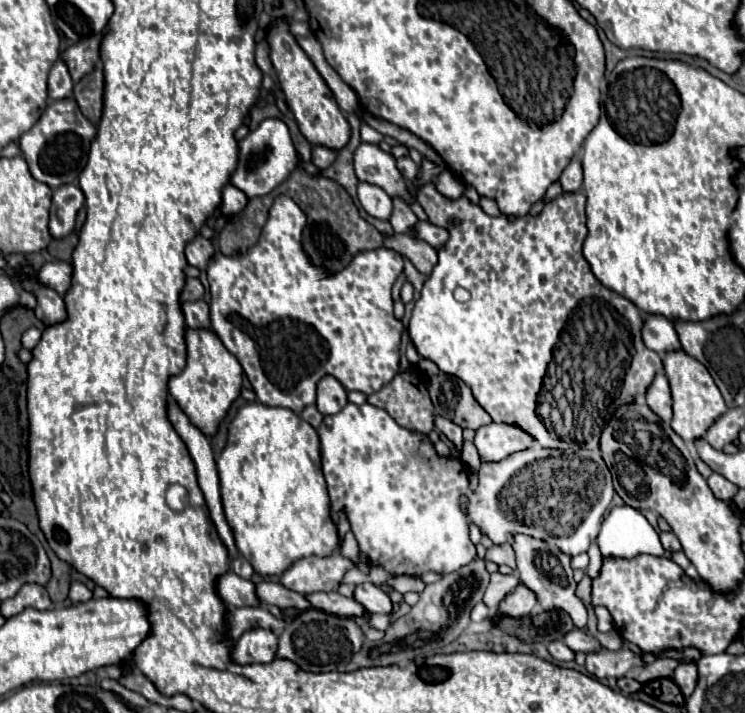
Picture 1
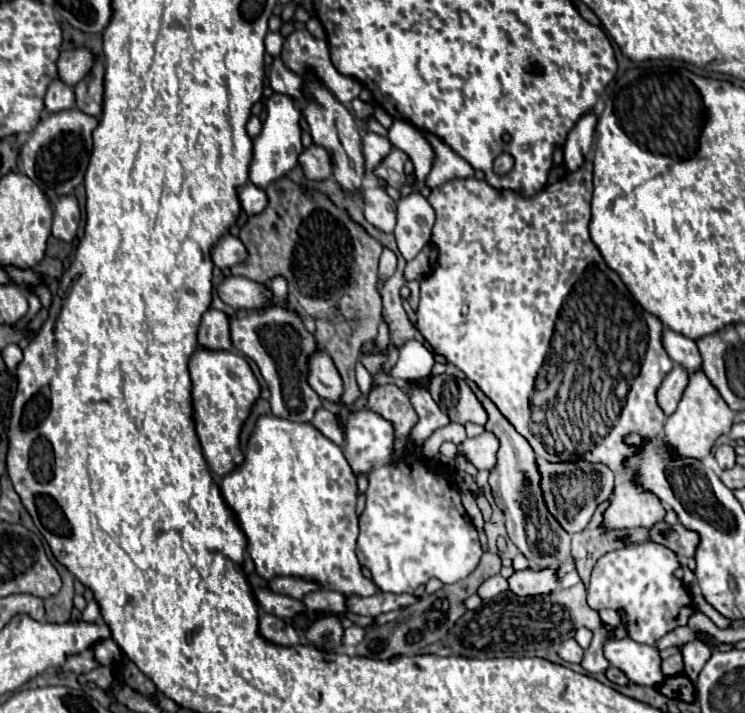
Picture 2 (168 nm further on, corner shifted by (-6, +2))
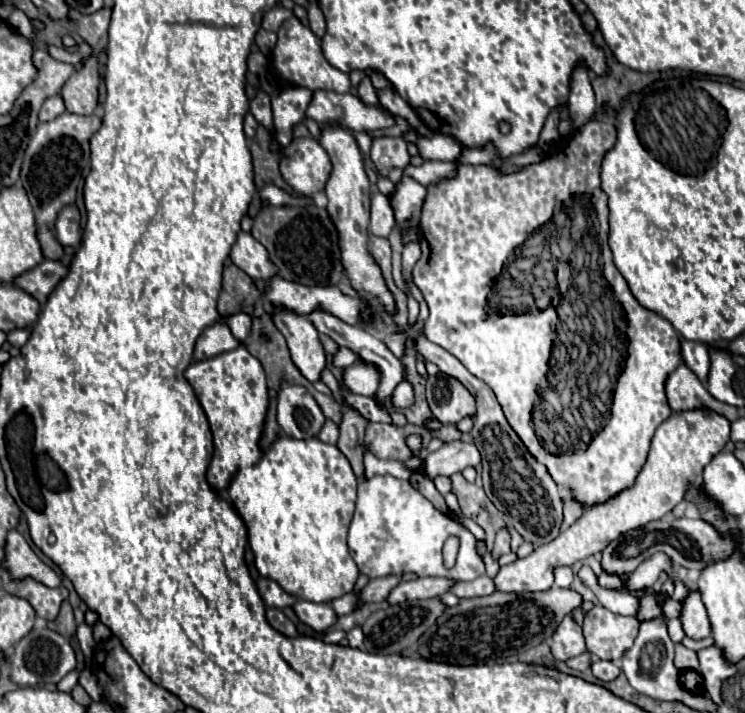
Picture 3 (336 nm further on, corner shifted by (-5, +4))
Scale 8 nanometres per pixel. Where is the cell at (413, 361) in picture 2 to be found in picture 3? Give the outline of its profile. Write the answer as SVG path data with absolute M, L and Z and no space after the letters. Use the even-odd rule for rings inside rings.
M354 363L344 369L340 387L354 393L354 395L364 395L364 397L374 397L378 389L380 375L376 373L374 367L368 367L364 363Z

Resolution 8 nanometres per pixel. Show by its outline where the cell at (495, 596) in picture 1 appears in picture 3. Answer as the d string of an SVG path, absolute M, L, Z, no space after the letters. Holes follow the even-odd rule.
M480 575L474 581L458 581L452 587L452 593L456 597L482 597L482 595L490 595L494 591L496 591L494 581L488 575Z

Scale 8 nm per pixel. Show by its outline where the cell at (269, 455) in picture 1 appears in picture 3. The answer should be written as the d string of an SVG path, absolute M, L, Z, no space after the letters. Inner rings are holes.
M280 437L254 467L240 469L228 487L228 495L248 529L248 543L260 575L278 581L284 591L306 601L328 603L350 593L358 579L358 567L350 557L346 533L354 513L357 486L358 478L342 451L316 437L302 441Z

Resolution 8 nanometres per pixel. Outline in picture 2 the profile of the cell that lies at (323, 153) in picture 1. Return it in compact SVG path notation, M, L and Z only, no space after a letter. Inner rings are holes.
M311 145L309 149L305 149L299 157L299 163L305 171L305 177L309 179L327 179L331 175L331 159L329 153L319 147L319 145Z

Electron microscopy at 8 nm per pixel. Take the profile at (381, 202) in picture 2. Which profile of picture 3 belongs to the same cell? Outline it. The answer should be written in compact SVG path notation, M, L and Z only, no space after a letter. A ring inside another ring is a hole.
M372 193L372 213L370 213L370 233L376 237L388 237L394 229L394 213L386 195Z

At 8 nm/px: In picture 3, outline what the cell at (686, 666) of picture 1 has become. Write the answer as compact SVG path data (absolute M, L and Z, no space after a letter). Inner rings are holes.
M690 589L690 593L682 601L680 623L682 623L684 633L692 639L706 639L712 633L706 607L700 601L700 593L696 589Z

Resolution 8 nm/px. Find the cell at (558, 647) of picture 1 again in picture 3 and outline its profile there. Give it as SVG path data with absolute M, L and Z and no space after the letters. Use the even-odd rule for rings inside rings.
M570 615L564 617L564 621L556 627L556 633L552 635L550 651L552 651L554 659L558 659L558 661L566 661L566 659L576 657L586 651L582 629L574 621L574 617L570 617Z

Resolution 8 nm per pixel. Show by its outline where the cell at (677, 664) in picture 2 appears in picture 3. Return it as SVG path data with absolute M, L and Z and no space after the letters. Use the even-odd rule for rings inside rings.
M678 643L678 645L676 645L674 665L676 665L678 669L698 669L696 651L690 651L690 649L686 649L682 643Z

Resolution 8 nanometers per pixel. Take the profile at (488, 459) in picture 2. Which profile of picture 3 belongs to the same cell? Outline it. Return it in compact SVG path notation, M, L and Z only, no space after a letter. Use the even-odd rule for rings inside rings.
M452 441L442 445L436 453L430 453L424 459L424 475L434 479L438 475L452 475L462 471L464 467L476 467L480 463L480 453L474 443Z

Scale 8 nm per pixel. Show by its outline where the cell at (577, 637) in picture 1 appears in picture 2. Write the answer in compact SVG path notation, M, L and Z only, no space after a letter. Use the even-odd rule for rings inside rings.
M631 637L609 639L603 645L603 655L637 685L653 687L663 683L663 673L659 667L661 657L655 647L635 643Z

